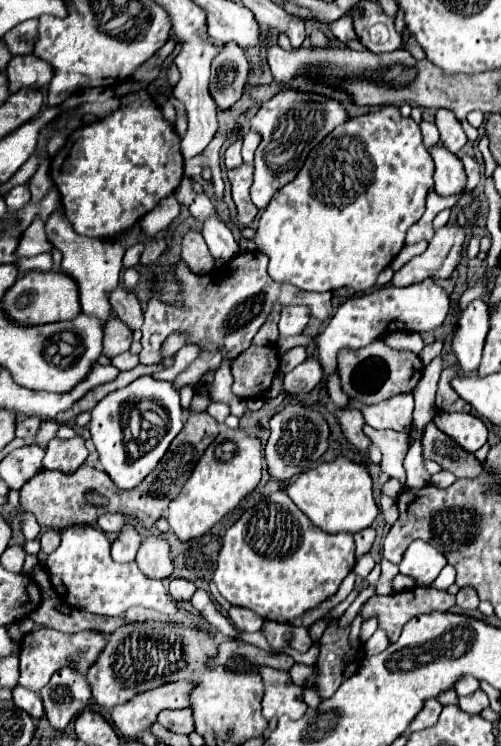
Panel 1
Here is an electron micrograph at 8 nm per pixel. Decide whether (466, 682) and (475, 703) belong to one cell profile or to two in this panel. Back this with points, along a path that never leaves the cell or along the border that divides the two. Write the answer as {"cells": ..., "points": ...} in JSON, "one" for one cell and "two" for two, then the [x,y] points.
{"cells":"two","points":[[459,696],[469,696],[472,695],[474,692],[481,690]]}

